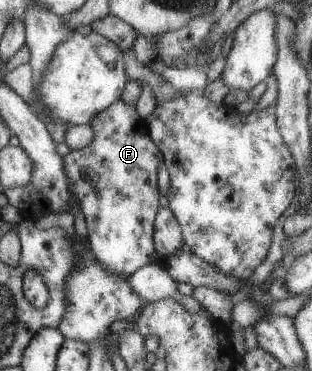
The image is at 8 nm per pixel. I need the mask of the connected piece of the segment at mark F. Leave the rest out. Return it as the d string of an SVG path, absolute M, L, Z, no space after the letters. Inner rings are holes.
M122 99L115 100L108 108L95 114L88 125L95 131L94 140L86 148L72 149L63 156L63 170L69 189L77 197L79 208L84 213L87 241L96 260L109 271L127 279L144 265L156 262L153 224L161 208L158 205L158 168L163 161L163 153L151 139L146 120L138 115L135 107L127 105Z

